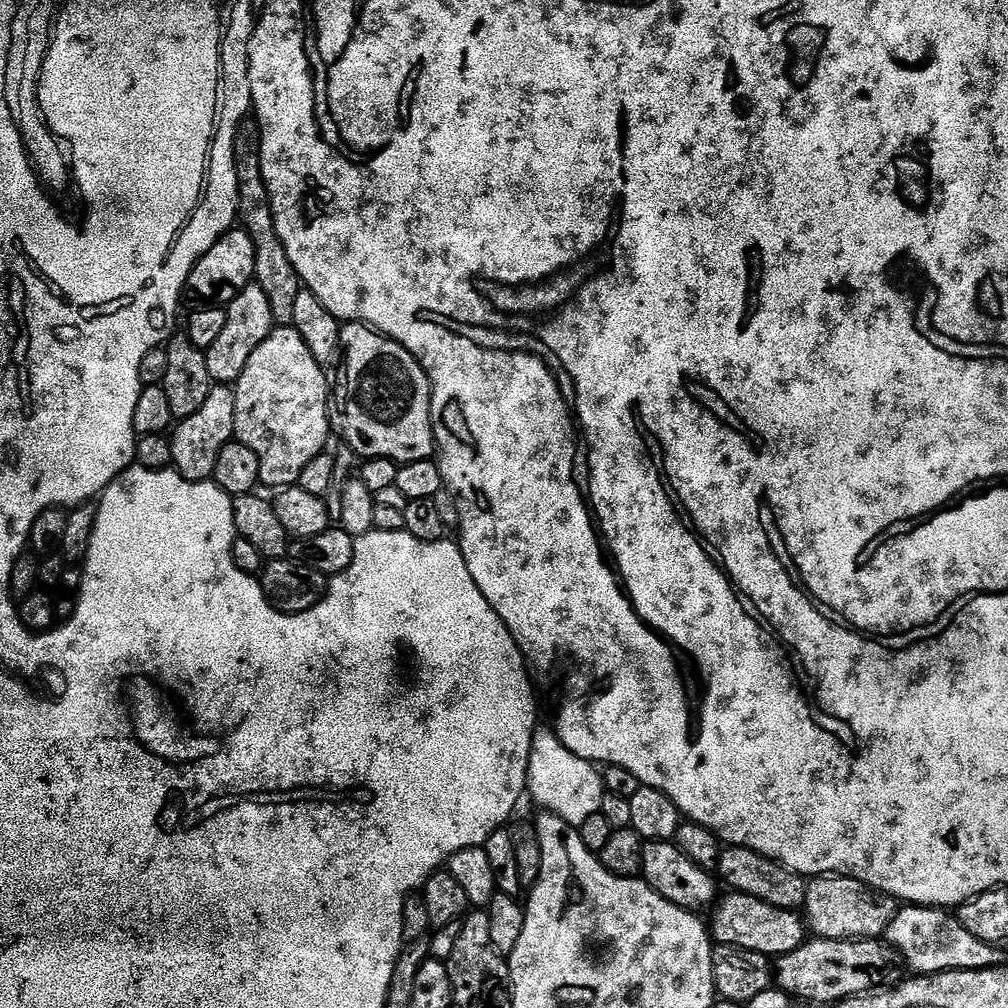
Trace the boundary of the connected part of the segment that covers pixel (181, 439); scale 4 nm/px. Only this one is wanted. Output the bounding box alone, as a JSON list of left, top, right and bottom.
[171,387,236,482]

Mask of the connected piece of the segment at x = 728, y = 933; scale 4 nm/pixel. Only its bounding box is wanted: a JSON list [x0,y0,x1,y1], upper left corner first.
[710,891,806,958]

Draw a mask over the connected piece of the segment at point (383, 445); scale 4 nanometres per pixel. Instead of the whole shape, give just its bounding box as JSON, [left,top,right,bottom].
[330,322,436,465]

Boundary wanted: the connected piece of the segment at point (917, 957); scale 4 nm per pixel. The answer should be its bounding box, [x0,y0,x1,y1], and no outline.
[883,906,1005,976]

